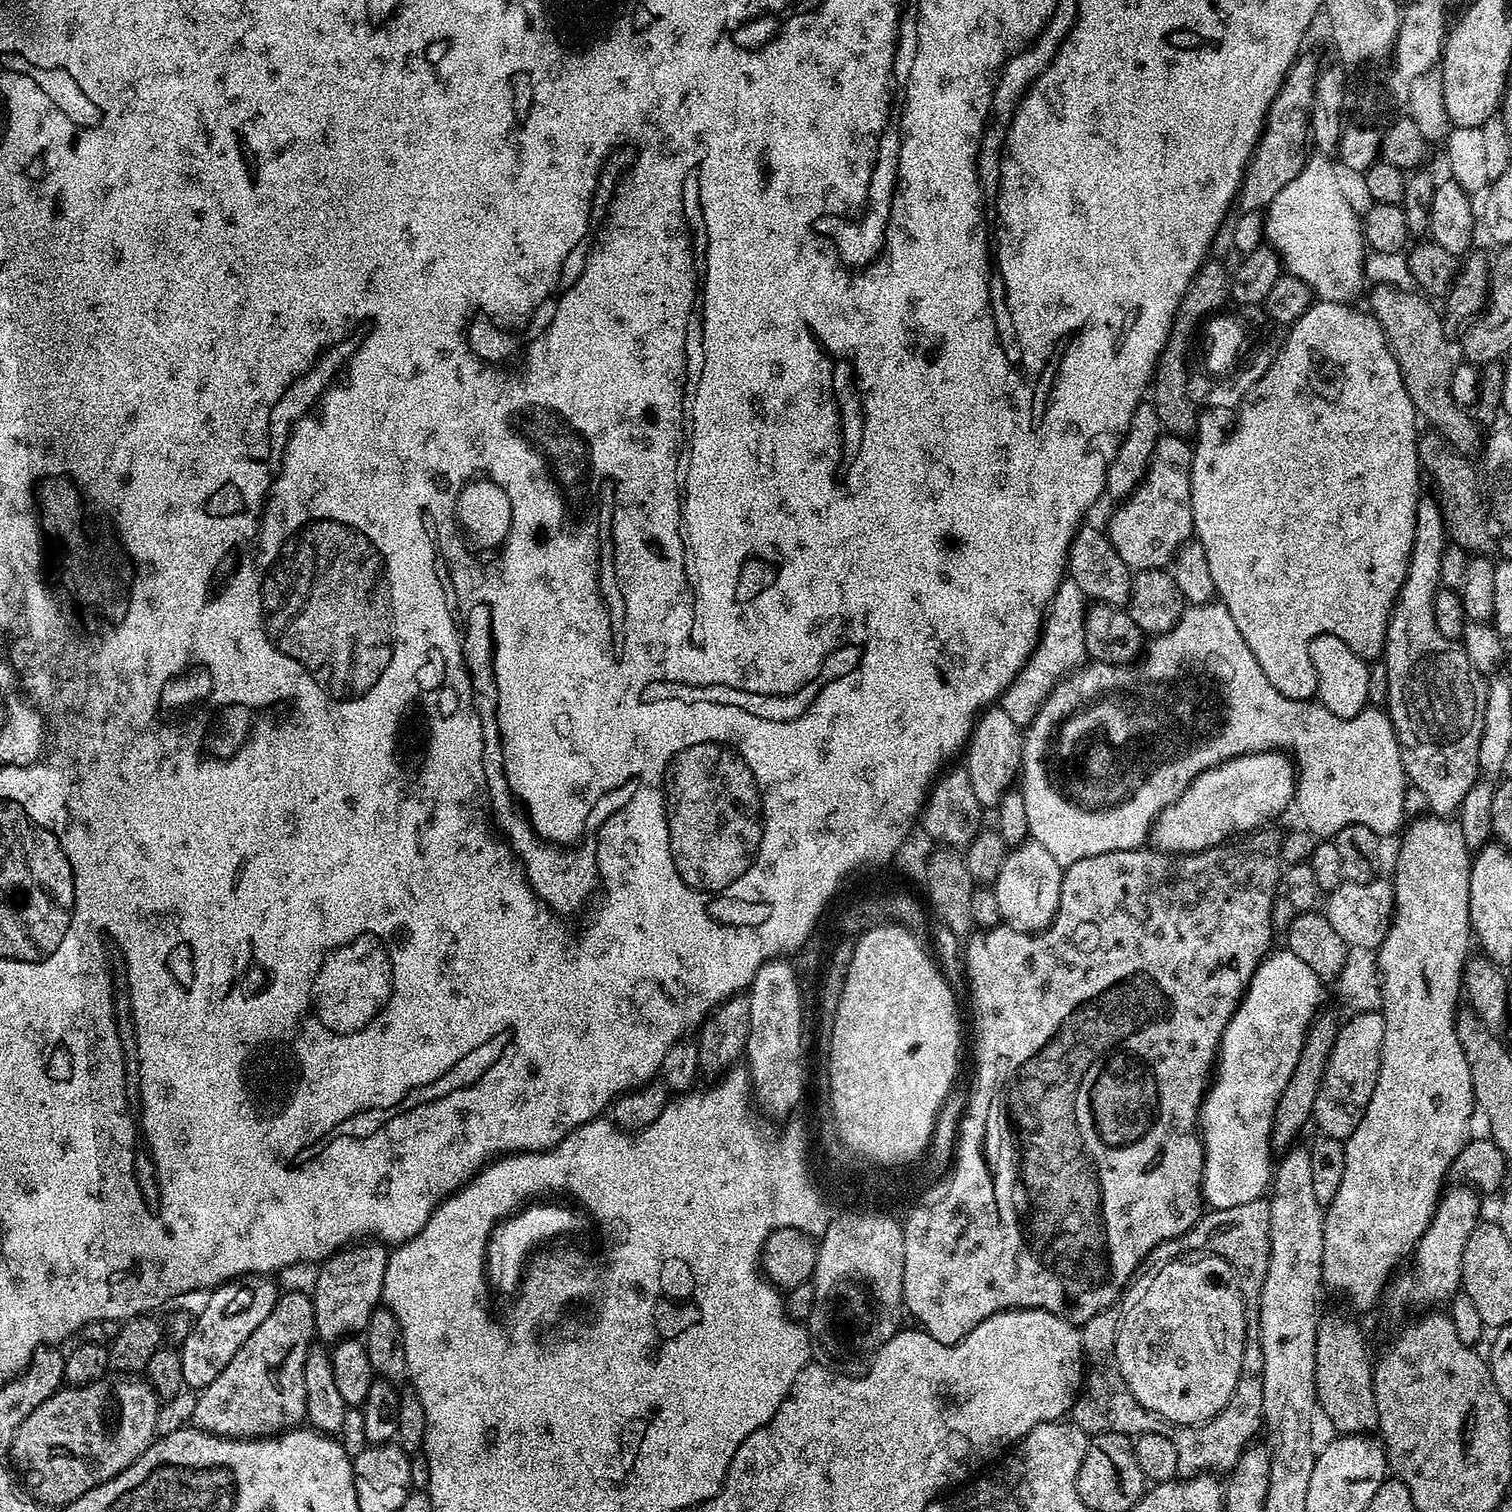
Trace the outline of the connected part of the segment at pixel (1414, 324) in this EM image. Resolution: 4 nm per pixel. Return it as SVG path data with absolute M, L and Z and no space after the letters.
M1380 284L1372 292L1370 311L1384 327L1384 334L1400 367L1406 394L1410 394L1410 402L1414 402L1417 413L1423 419L1425 416L1432 423L1429 425L1445 436L1458 451L1472 454L1475 448L1477 451L1481 447L1482 428L1477 424L1475 415L1465 405L1454 402L1454 394L1450 394L1454 367L1452 348L1448 345L1450 336L1443 330L1443 319L1437 305L1435 308L1432 305L1435 303L1419 291L1411 291L1403 292L1400 288Z

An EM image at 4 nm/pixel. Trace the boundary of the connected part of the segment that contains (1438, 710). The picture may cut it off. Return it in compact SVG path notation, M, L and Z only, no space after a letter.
M1421 495L1416 507L1414 546L1410 554L1408 573L1396 605L1392 607L1382 657L1388 675L1386 711L1394 726L1396 741L1400 743L1404 772L1414 788L1425 796L1427 807L1436 811L1433 813L1440 818L1459 813L1460 804L1480 778L1478 748L1484 730L1488 693L1488 680L1475 668L1463 643L1446 638L1446 634L1442 634L1442 630L1438 630L1438 625L1434 622L1434 598L1436 591L1442 587L1442 554L1449 543L1439 502L1431 495Z

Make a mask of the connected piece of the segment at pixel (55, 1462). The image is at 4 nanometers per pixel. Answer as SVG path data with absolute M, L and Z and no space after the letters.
M112 1374L89 1384L61 1387L59 1392L46 1398L46 1402L42 1402L42 1406L22 1422L22 1426L18 1426L18 1434L12 1443L10 1456L16 1459L15 1467L22 1473L27 1491L41 1505L63 1506L82 1498L82 1494L94 1490L94 1486L113 1480L157 1439L156 1423L161 1403L147 1379L136 1374Z

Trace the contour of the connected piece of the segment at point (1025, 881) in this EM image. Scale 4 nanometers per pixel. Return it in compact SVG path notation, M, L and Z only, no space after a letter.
M1029 838L1023 844L1015 845L1002 862L994 885L1001 921L1020 932L1041 932L1056 917L1063 877L1061 864L1054 862L1054 857L1038 846L1036 840Z

